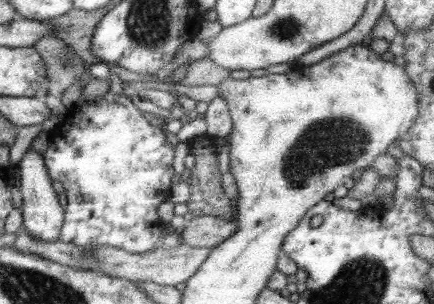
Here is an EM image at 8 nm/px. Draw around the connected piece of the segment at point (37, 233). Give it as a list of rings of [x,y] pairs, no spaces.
[[[30,146],[20,162],[21,194],[23,196],[23,204],[20,208],[23,217],[22,226],[25,231],[31,233],[31,237],[39,241],[57,243],[62,240],[63,212],[66,210],[63,210],[63,204],[59,204],[59,196],[55,188],[51,186],[53,180],[51,180],[43,155]]]

